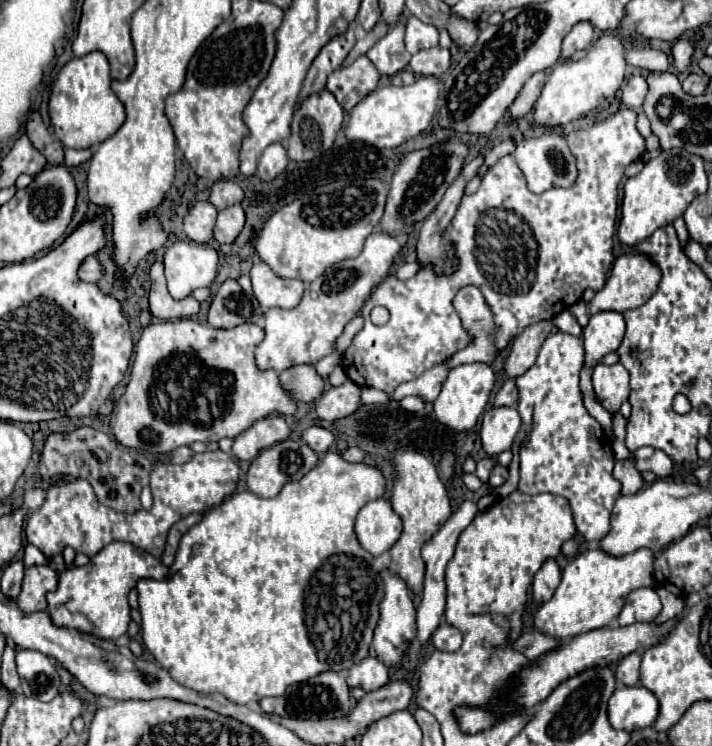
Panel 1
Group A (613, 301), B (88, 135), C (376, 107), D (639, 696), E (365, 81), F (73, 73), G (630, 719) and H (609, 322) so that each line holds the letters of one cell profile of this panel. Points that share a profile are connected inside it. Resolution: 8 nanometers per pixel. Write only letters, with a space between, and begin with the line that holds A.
A
B F
C
D G
E
H

